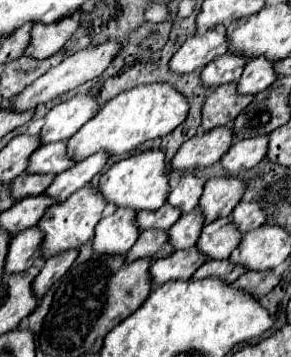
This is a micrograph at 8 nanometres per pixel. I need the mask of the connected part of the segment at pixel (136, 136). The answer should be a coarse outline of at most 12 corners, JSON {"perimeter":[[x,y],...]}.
{"perimeter":[[169,83],[133,87],[67,141],[81,161],[133,151],[183,123]]}

